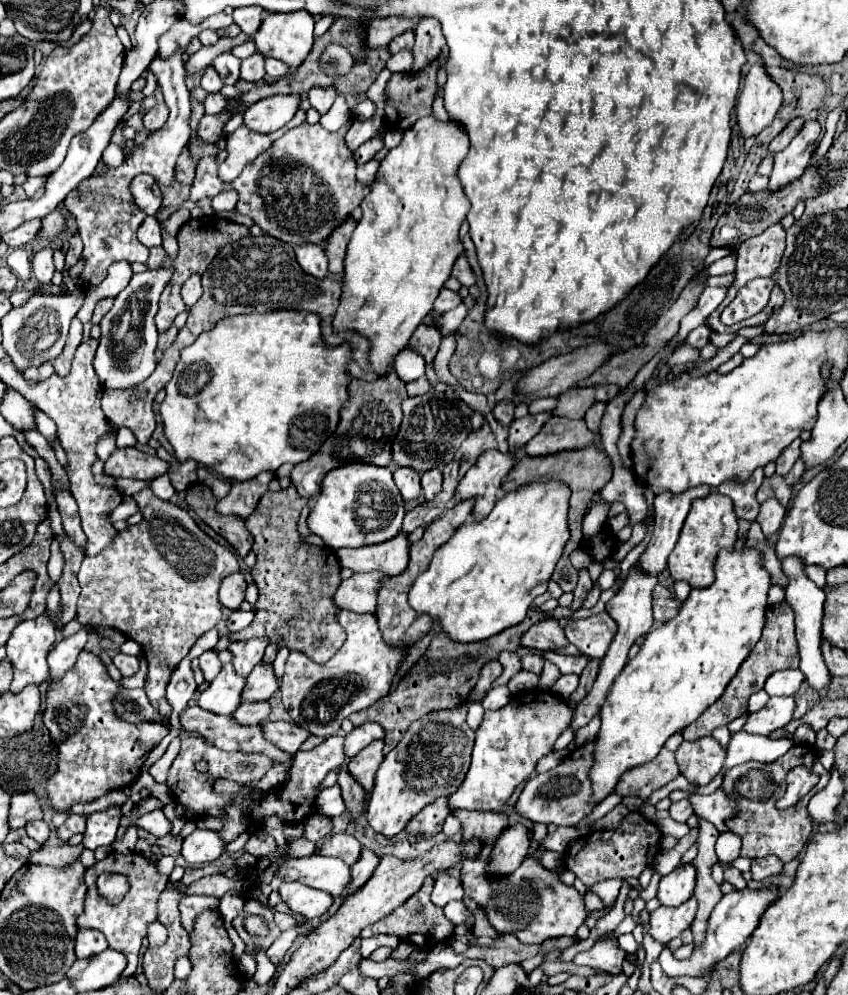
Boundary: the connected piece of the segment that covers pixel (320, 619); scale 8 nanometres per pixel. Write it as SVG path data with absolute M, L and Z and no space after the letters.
M293 484L279 492L267 490L255 512L245 520L255 540L253 552L257 554L257 562L251 568L251 576L259 588L259 600L255 604L255 620L237 634L265 636L277 648L299 650L315 662L327 662L345 642L345 630L337 622L339 610L331 600L341 582L341 564L335 550L301 542L297 518L305 504L307 500L297 494Z

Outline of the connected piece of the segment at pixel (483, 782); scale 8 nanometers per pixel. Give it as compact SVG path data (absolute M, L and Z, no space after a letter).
M530 692L513 697L507 706L485 712L483 724L477 730L471 768L463 786L451 794L449 808L465 810L501 810L515 788L523 784L533 772L539 758L553 750L555 740L569 728L573 710L549 692Z

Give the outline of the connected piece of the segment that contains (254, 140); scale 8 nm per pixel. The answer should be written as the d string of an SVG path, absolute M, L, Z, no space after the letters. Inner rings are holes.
M299 110L291 122L287 122L279 132L271 132L271 134L259 134L249 130L247 126L239 126L235 132L227 134L227 152L229 156L225 158L225 162L219 166L219 178L223 182L231 182L235 180L243 168L253 162L259 154L263 154L277 138L281 138L287 130L299 126L305 122L305 112Z

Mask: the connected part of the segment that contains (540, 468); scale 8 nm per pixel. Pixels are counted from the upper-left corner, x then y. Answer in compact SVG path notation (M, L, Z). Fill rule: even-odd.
M587 446L583 450L561 452L561 454L545 456L545 458L523 456L523 458L517 460L513 470L507 474L501 488L503 488L503 492L511 492L511 490L517 490L517 488L533 484L533 482L549 482L549 480L559 480L559 482L563 482L563 484L567 484L571 488L571 498L569 498L569 534L571 536L569 536L569 540L565 544L565 550L563 550L563 554L569 556L579 546L579 542L583 538L581 522L583 522L583 518L587 514L587 508L593 502L593 496L611 480L611 462L595 446Z

